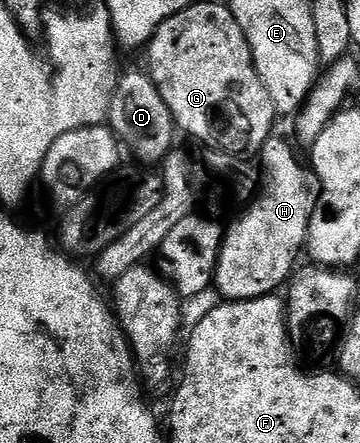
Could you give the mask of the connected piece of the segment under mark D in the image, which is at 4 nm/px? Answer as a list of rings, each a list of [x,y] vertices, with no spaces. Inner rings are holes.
[[[128,73],[119,78],[112,92],[112,102],[108,108],[107,128],[111,129],[117,141],[128,149],[144,165],[159,166],[169,153],[173,152],[172,140],[178,137],[176,121],[170,107],[162,99],[158,87],[151,76],[144,73]]]

